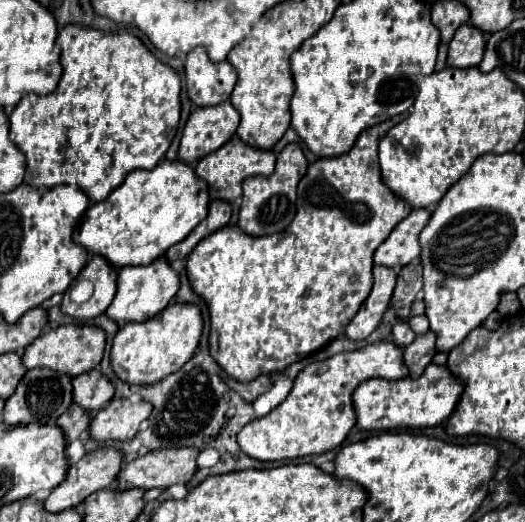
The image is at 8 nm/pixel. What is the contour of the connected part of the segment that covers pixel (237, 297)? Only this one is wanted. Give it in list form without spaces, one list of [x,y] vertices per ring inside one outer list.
[[[399,115],[363,131],[349,153],[323,157],[309,165],[305,177],[299,181],[297,215],[291,223],[291,231],[251,237],[241,231],[239,225],[231,225],[199,241],[189,255],[187,277],[211,311],[211,355],[233,379],[251,381],[263,373],[283,371],[299,361],[299,357],[303,359],[329,345],[331,339],[345,333],[347,323],[367,299],[373,287],[371,269],[375,249],[389,237],[393,227],[411,213],[411,207],[399,201],[381,181],[377,161],[381,137],[401,119]]]

